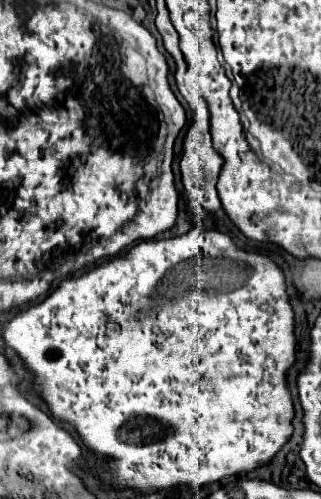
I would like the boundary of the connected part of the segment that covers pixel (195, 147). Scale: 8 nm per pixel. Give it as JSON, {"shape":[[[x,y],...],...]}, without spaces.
{"shape":[[[195,93],[195,95],[191,95],[191,99],[189,99],[189,105],[191,105],[191,109],[195,111],[195,119],[193,119],[193,125],[189,127],[189,131],[187,131],[187,135],[185,135],[185,141],[183,141],[181,181],[183,181],[183,185],[185,185],[187,195],[193,197],[193,199],[197,199],[209,213],[213,213],[213,211],[221,209],[215,183],[217,183],[217,177],[219,177],[223,159],[221,159],[221,155],[219,155],[219,153],[213,149],[213,145],[211,145],[211,135],[209,135],[209,109],[207,109],[205,97],[201,97],[199,93]]]}

